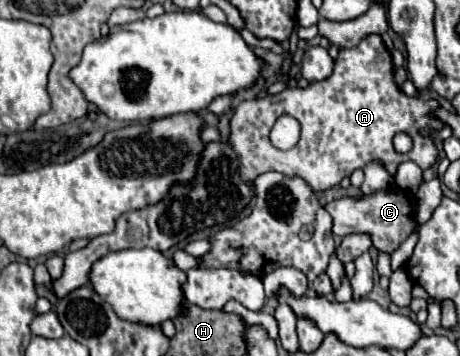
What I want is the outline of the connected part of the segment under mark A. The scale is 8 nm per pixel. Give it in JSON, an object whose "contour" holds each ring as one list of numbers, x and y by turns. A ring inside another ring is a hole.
{"contour":[[368,35,356,47,340,49,338,61,328,79,310,83,306,89,294,87,294,89,284,89,278,95,268,95,264,99,242,101,232,117,230,143,208,143,206,145,196,179,190,185,172,187,168,197,162,199,156,207,144,207,144,211,130,211,128,215,122,215,112,233,94,237,84,249,68,253,68,257,64,259,64,275,58,281,52,281,54,293,58,297,64,297,70,291,86,285,88,283,88,267,92,267,92,263,96,259,100,259,100,255,106,255,110,251,120,251,120,249,128,249,128,247,152,247,156,251,166,253,170,247,182,243,188,235,192,235,196,231,202,231,202,229,214,227,214,225,226,225,236,213,240,213,250,203,250,199,254,197,252,183,254,183,256,175,260,175,264,171,280,171,290,177,300,175,304,181,308,181,308,185,316,193,322,193,322,191,338,185,344,177,352,175,352,171,364,169,374,159,380,159,386,165,386,169,392,171,392,175,396,175,396,167,400,165,400,161,408,161,408,159,416,161,422,169,432,167,438,157,434,139,422,137,418,133,418,129,420,127,432,127,432,129,444,127,438,119,430,117,430,111,434,111,438,107,438,101,432,99,428,93,424,93,424,97,406,97,400,91,400,87,396,85,392,69,394,69,394,65,392,65,388,49,382,43,382,37],[284,113,296,117,302,125,302,137,300,137,298,145,288,151,280,151,270,143,270,129,272,129,274,121],[396,133,410,135,412,149,408,153,398,153,394,149,392,139]]}

